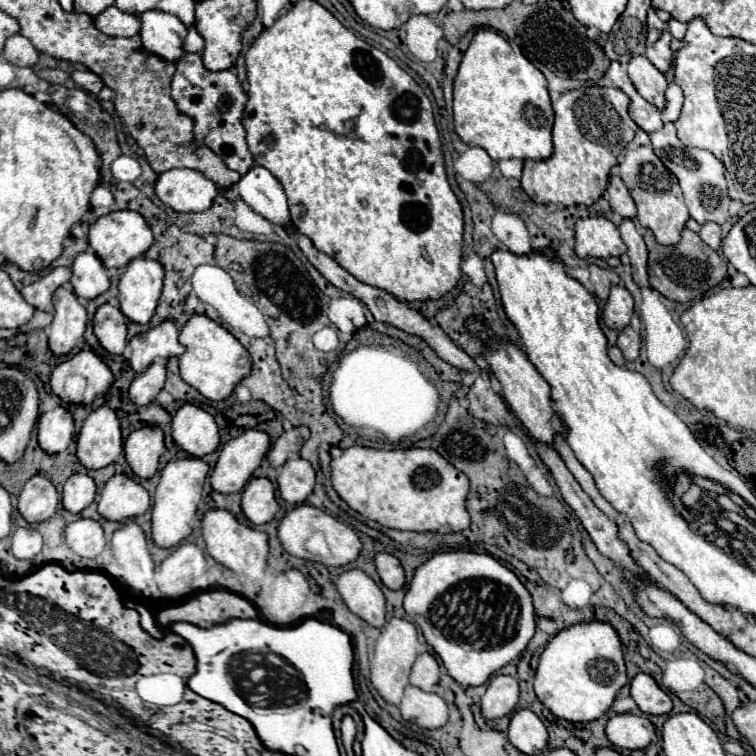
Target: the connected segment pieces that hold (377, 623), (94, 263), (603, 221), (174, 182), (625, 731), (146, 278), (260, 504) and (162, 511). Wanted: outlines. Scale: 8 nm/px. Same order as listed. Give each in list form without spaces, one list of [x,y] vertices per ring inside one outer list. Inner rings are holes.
[[[346,570],[340,574],[336,588],[344,600],[344,604],[360,616],[364,622],[368,622],[374,628],[384,626],[384,614],[386,614],[386,600],[382,590],[376,586],[376,582],[366,576],[362,570]]]
[[[92,250],[80,252],[74,258],[70,284],[72,284],[74,294],[84,300],[92,300],[110,288],[106,268],[102,266],[100,258]]]
[[[580,218],[576,222],[576,254],[580,258],[594,256],[594,258],[608,258],[608,256],[622,256],[626,252],[624,242],[616,224],[608,218]]]
[[[190,168],[162,172],[154,184],[154,192],[176,212],[204,212],[218,194],[212,180]]]
[[[616,714],[606,724],[606,736],[616,748],[624,750],[644,750],[656,730],[646,716],[636,714]]]
[[[136,258],[126,266],[126,272],[118,284],[120,310],[130,322],[146,324],[156,310],[162,294],[164,268],[160,262],[148,258]]]
[[[254,478],[246,484],[242,492],[242,512],[256,526],[262,526],[276,516],[278,502],[268,478]]]
[[[200,458],[174,460],[164,466],[160,482],[154,492],[154,508],[152,508],[152,542],[158,548],[174,548],[192,534],[196,512],[202,502],[202,486],[206,476],[208,476],[208,464]]]

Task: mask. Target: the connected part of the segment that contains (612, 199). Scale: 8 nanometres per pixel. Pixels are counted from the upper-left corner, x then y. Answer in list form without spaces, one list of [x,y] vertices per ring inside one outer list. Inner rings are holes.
[[[618,176],[610,180],[606,194],[608,194],[608,202],[614,212],[618,212],[622,218],[630,218],[630,220],[636,218],[636,204],[634,204],[628,188],[624,186],[624,182]]]

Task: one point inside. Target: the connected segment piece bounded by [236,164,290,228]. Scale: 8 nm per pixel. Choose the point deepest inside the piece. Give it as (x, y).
(258, 188)

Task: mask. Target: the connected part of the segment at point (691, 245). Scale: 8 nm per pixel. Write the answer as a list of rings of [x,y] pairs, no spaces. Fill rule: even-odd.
[[[686,228],[678,246],[662,246],[654,240],[650,230],[644,230],[644,242],[648,246],[648,276],[650,286],[662,296],[674,302],[690,302],[704,296],[710,288],[718,286],[726,278],[726,260],[708,244],[702,242],[698,234]]]

